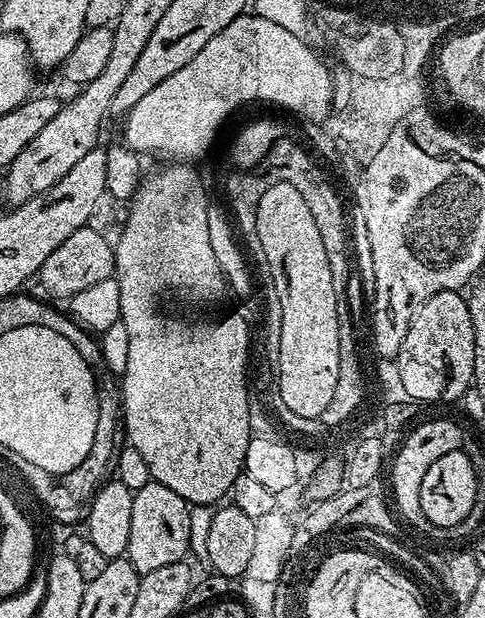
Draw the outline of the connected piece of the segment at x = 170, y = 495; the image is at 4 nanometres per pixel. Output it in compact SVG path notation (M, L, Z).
M150 481L145 487L134 490L133 520L129 526L129 543L126 558L140 575L149 571L157 571L157 567L165 567L168 563L177 563L188 556L189 515L191 505L177 491L169 491L156 481Z

